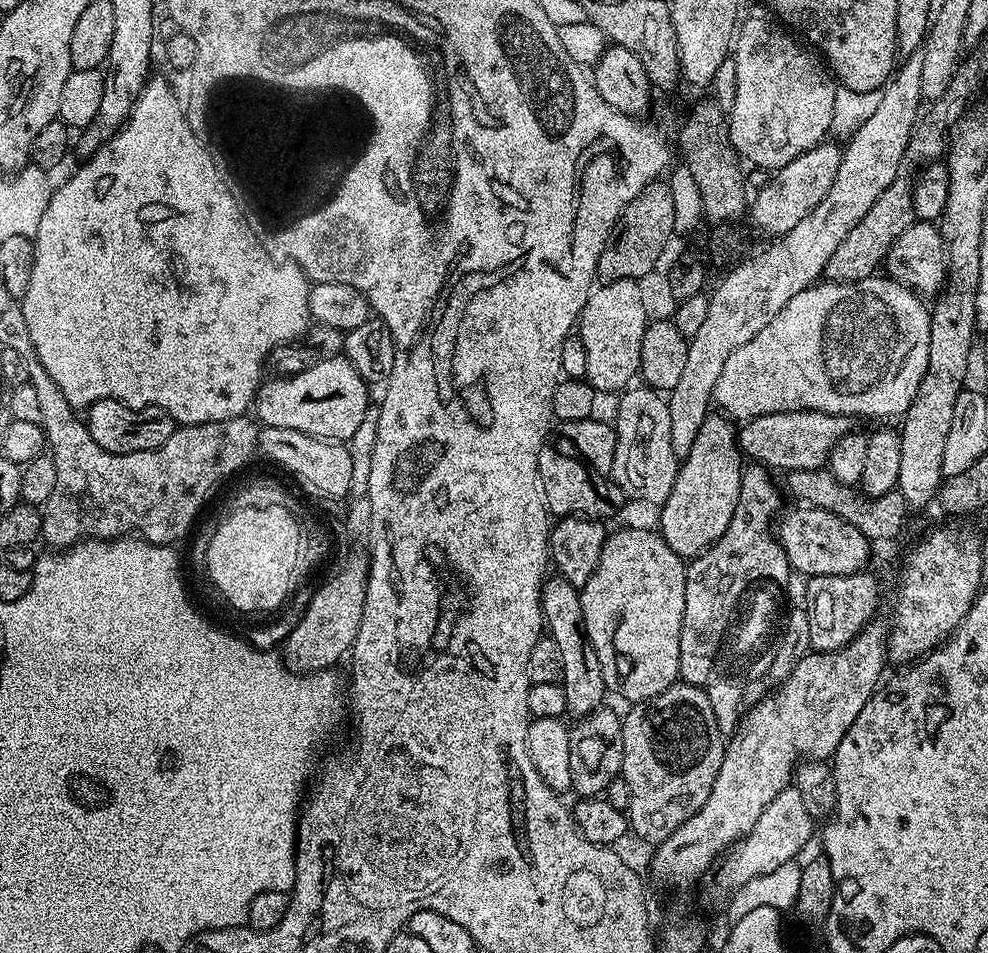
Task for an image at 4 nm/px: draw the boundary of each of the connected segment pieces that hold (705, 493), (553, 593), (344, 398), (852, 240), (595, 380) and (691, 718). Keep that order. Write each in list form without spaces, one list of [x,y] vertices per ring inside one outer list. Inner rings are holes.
[[[723,414],[708,415],[706,422],[702,422],[702,430],[698,430],[698,438],[694,438],[694,446],[690,446],[690,454],[682,458],[670,498],[658,508],[658,531],[670,550],[682,558],[695,558],[726,534],[734,506],[738,506],[740,460],[737,425]]]
[[[552,574],[545,579],[540,590],[540,605],[544,611],[547,631],[558,646],[558,654],[562,654],[560,684],[566,694],[567,715],[572,718],[589,716],[605,703],[606,689],[602,678],[602,665],[598,663],[598,654],[594,654],[594,646],[586,634],[580,593],[570,582],[566,582],[563,576]]]
[[[339,355],[318,362],[318,366],[310,366],[310,370],[302,370],[302,374],[265,379],[256,389],[254,416],[266,428],[282,426],[323,440],[346,442],[370,410],[368,390],[369,385],[359,376],[358,370]]]
[[[899,174],[894,178],[890,186],[878,195],[870,210],[859,219],[858,224],[850,230],[838,245],[838,250],[831,255],[826,271],[829,281],[842,284],[853,284],[859,280],[865,280],[877,275],[876,268],[885,263],[888,251],[892,249],[893,242],[909,228],[916,220],[916,211],[912,201],[913,177]]]
[[[619,280],[600,284],[588,297],[578,321],[578,335],[582,346],[586,346],[586,379],[597,393],[619,393],[637,379],[642,334],[648,323],[637,281]]]
[[[677,682],[653,700],[636,702],[622,716],[622,762],[620,770],[626,786],[630,786],[627,818],[631,835],[645,840],[649,846],[661,844],[674,830],[678,830],[710,798],[714,778],[722,766],[726,740],[714,718],[707,691],[698,684]]]

